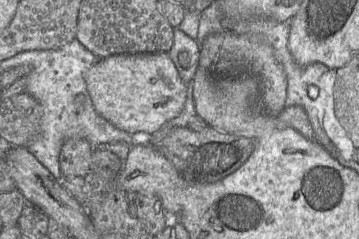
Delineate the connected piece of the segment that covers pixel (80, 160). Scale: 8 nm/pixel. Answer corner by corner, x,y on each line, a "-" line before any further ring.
84,138
65,141
59,155
61,177
85,177
90,170
92,153
92,146

